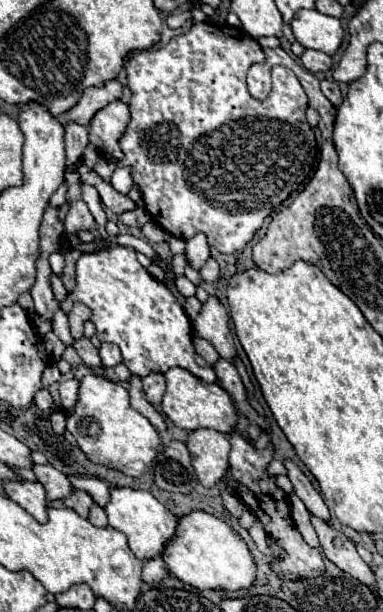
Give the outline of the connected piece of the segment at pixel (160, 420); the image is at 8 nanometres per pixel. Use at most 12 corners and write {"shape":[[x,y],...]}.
{"shape":[[132,376],[130,406],[144,414],[158,432],[166,430],[164,416],[146,400],[142,380]]}

